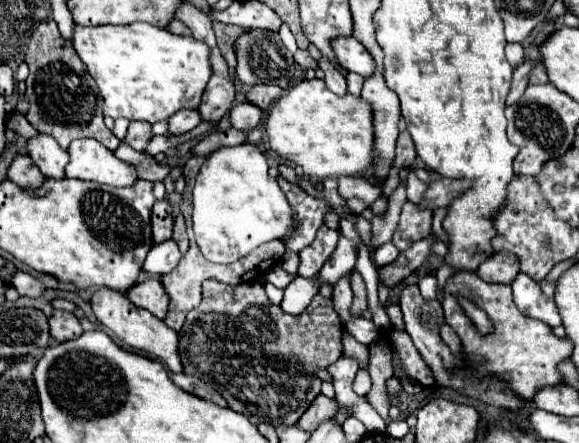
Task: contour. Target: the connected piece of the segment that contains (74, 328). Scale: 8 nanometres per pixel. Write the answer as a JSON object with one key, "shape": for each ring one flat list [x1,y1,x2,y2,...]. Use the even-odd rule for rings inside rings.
{"shape":[[54,309,52,317,48,321,50,321,50,335,58,343,76,339,82,333,82,325,80,325,80,321,78,321,78,317,74,313]]}

